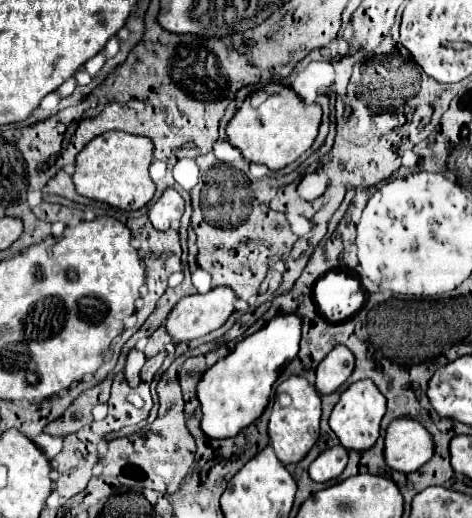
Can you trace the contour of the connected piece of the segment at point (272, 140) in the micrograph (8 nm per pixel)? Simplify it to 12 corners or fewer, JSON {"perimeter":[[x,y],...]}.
{"perimeter":[[285,84],[227,126],[247,162],[281,170],[317,138],[321,106]]}

